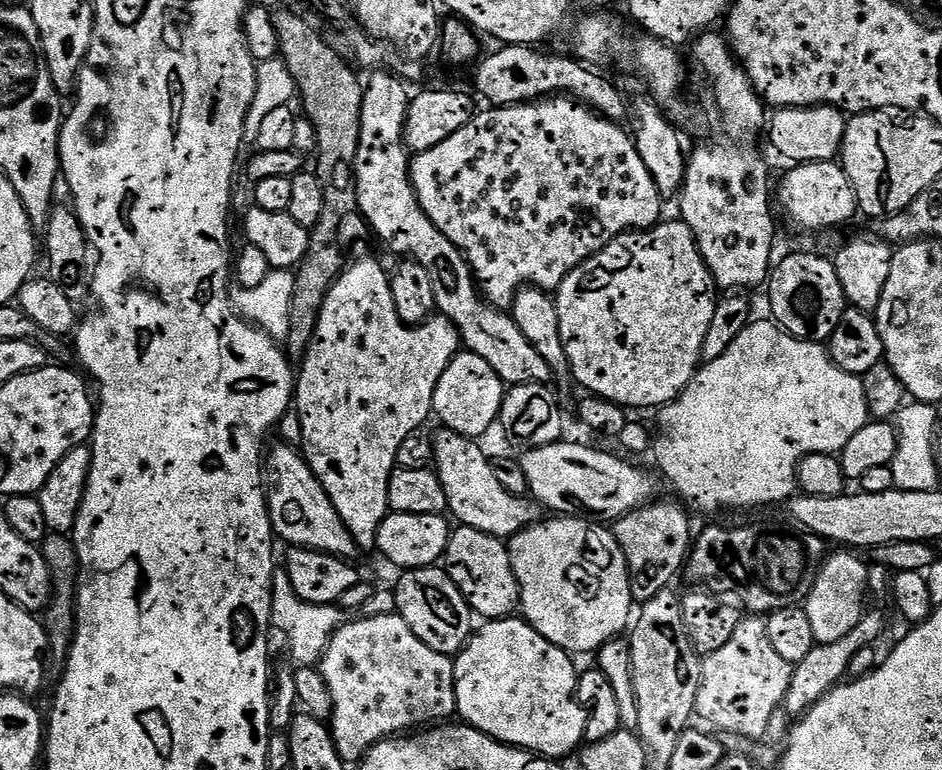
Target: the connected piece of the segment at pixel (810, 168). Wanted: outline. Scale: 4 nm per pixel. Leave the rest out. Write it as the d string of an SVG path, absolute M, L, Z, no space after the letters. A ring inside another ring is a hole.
M827 160L817 164L798 164L791 170L793 172L781 182L780 189L777 192L775 189L774 200L778 205L779 215L784 215L794 227L801 228L804 232L820 232L823 228L840 228L858 216L854 186L850 186L850 178L839 163Z

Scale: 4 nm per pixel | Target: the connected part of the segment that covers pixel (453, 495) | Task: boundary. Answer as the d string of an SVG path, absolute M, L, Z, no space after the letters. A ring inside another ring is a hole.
M440 430L432 444L432 452L436 455L434 471L446 490L447 511L452 512L451 519L456 519L457 525L501 538L517 536L522 529L537 523L537 505L531 499L507 492L498 478L494 478L490 456L476 444L479 443L475 439L447 430Z

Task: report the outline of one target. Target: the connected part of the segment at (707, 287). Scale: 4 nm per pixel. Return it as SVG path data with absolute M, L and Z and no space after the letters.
M679 218L667 220L665 219L652 228L624 232L618 238L614 238L602 251L594 253L585 264L574 269L554 292L558 330L562 334L562 346L566 350L571 379L573 381L576 379L585 388L583 390L585 393L606 398L610 402L619 404L625 410L633 410L632 408L659 410L671 400L678 399L682 390L686 390L686 386L690 386L690 382L696 377L697 368L701 367L702 346L706 342L706 334L710 330L710 318L714 318L716 309L718 299L716 282L708 273L708 267L698 250L690 226L686 226L684 221Z

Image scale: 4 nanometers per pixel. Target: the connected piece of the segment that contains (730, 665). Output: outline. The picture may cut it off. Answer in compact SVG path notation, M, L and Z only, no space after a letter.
M748 616L744 619L741 619L738 629L734 632L734 637L730 638L730 641L726 642L726 645L722 646L721 650L716 650L714 654L705 657L701 663L700 670L700 680L698 688L698 698L695 699L695 715L700 719L700 717L708 722L713 729L720 731L721 733L732 733L738 737L745 737L746 739L753 742L763 741L764 737L770 726L770 722L774 716L774 712L783 705L785 694L788 693L789 684L793 680L793 674L795 672L795 667L786 662L783 657L779 657L779 653L775 652L774 646L771 645L769 636L768 636L768 623L767 621L760 616Z

